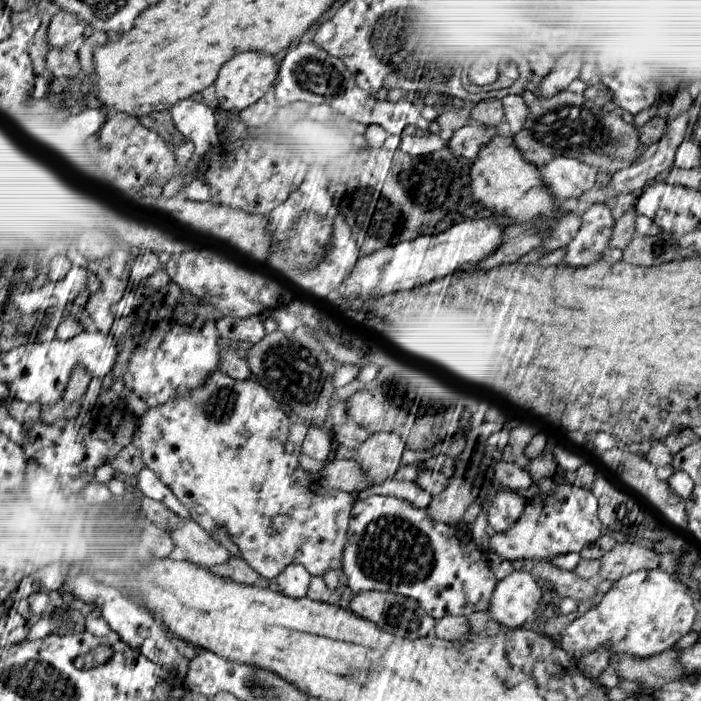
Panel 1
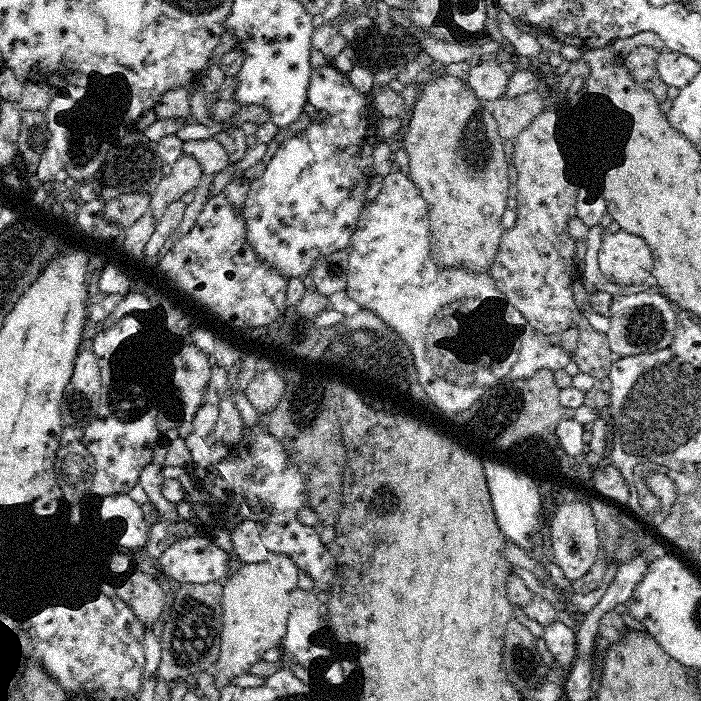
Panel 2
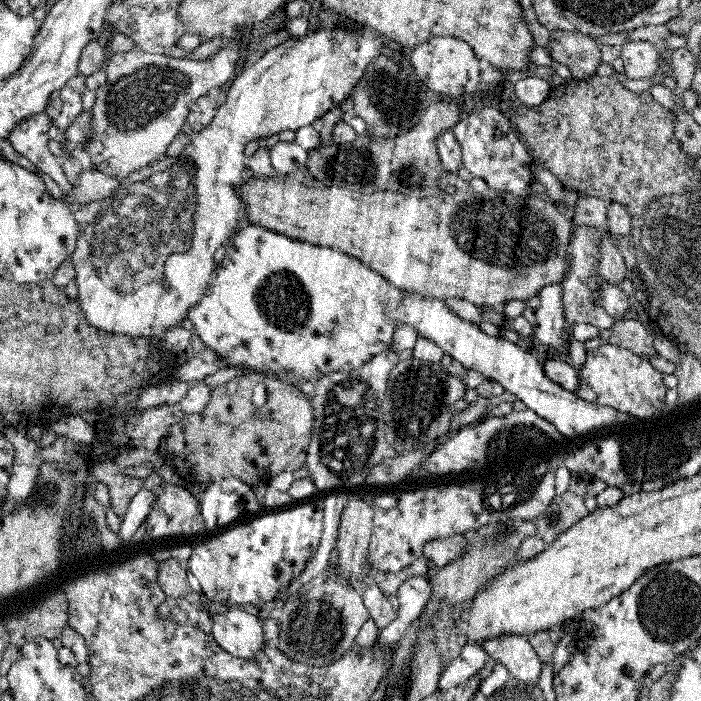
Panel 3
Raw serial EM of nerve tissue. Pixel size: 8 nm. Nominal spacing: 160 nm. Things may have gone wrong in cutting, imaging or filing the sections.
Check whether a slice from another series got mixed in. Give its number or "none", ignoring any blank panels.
none

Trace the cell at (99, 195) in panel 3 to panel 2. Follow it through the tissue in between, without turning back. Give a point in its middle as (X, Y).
(573, 537)

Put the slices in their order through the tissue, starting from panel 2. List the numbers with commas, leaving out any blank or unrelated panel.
2, 1, 3

